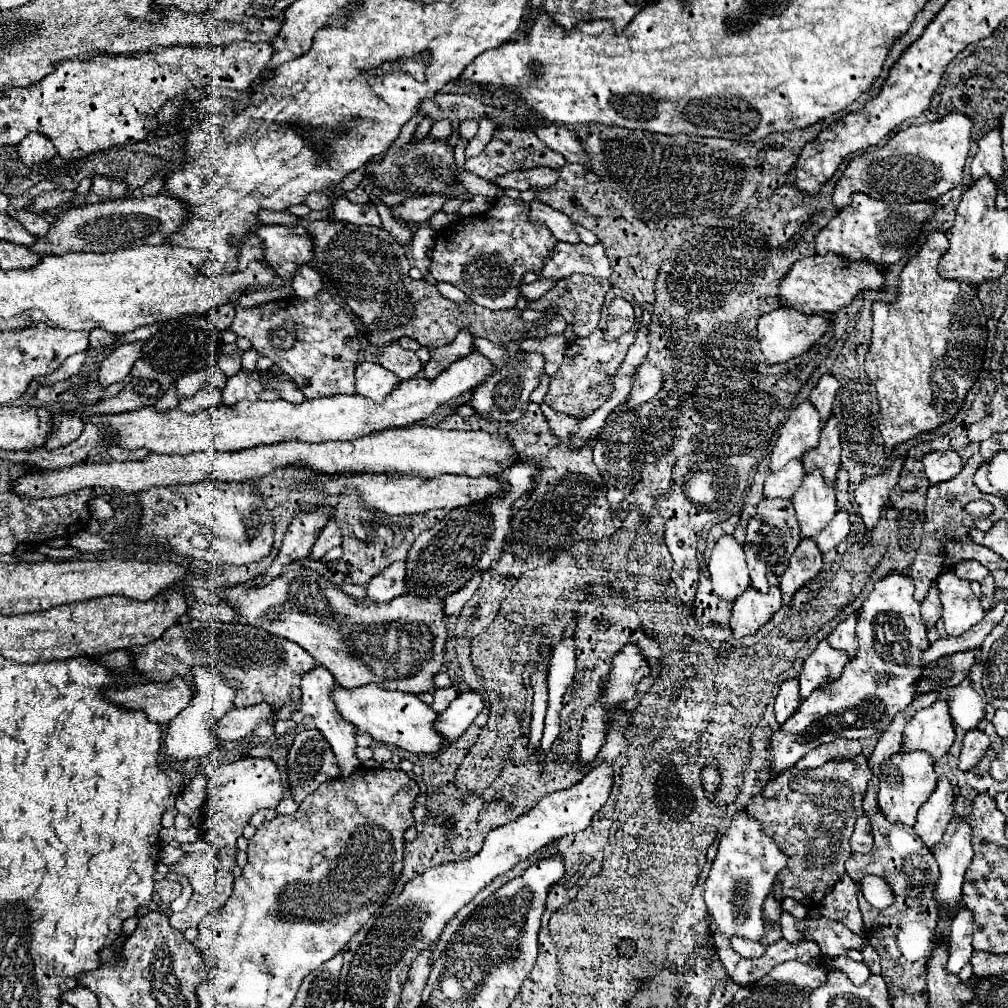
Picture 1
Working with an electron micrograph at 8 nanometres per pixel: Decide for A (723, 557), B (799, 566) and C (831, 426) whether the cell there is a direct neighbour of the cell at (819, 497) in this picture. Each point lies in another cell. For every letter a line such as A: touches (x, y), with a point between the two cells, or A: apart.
A: apart
B: touches (807, 537)
C: touches (822, 474)

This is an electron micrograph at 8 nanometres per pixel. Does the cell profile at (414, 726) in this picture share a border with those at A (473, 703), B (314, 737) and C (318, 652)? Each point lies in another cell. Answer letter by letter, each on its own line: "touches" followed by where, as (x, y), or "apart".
A: touches (437, 732)
B: apart
C: touches (379, 687)

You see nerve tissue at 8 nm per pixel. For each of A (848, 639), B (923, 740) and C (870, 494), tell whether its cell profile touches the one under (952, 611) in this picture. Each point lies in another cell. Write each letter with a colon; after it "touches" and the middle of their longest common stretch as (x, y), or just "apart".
A: apart
B: apart
C: apart

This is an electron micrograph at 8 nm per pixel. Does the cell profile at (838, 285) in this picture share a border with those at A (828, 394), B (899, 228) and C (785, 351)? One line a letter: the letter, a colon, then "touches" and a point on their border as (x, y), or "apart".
A: apart
B: touches (851, 262)
C: touches (803, 312)

